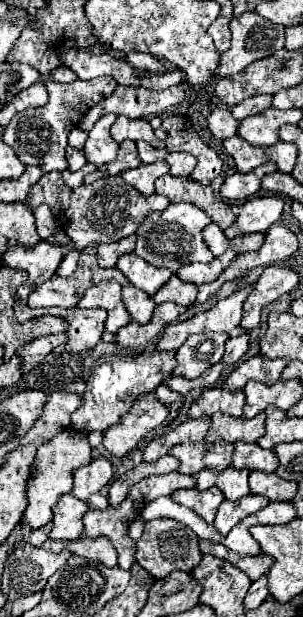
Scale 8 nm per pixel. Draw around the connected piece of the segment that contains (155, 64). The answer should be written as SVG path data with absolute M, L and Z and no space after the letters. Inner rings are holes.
M128 53L126 55L128 63L132 63L136 69L140 71L150 71L150 73L156 73L158 67L164 67L156 57L150 57L146 53Z

